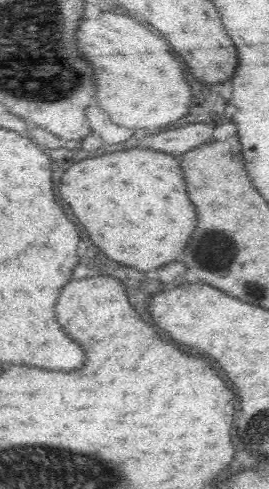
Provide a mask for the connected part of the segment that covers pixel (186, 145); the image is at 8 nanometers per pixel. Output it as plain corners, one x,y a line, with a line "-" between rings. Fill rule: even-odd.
189,123
181,128
161,129
158,134
147,138
149,148
181,157
181,154
203,146
205,142
214,140
216,123

